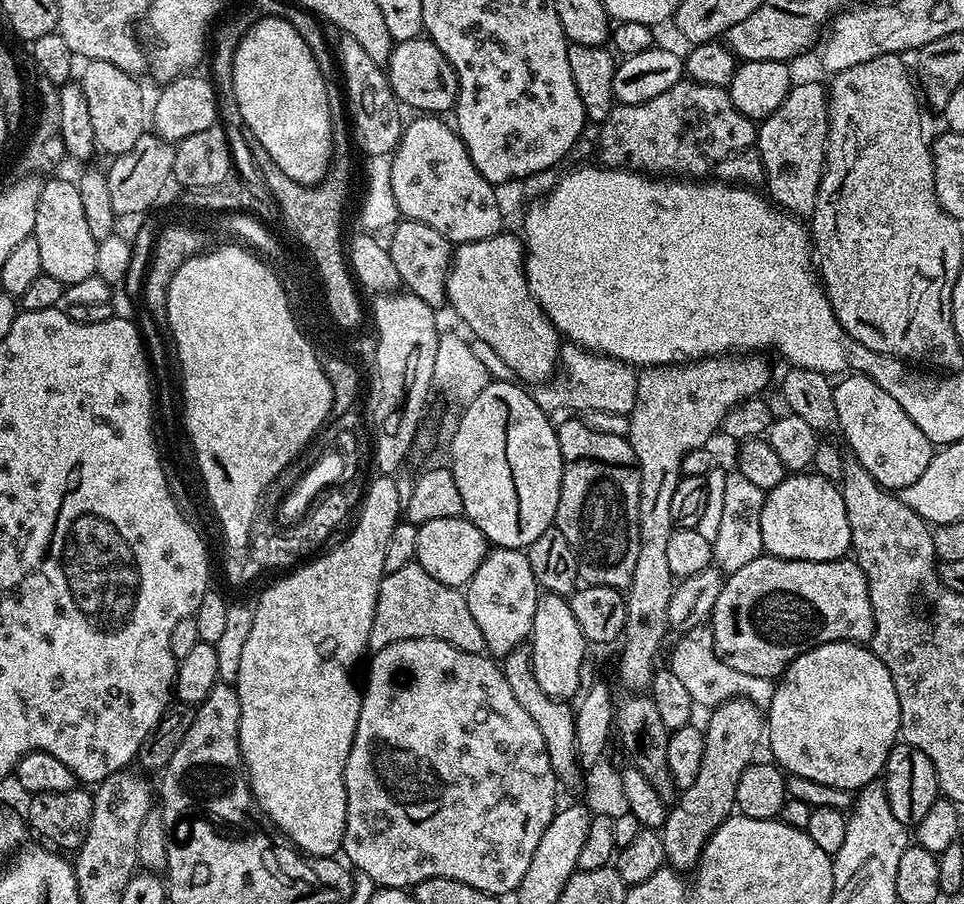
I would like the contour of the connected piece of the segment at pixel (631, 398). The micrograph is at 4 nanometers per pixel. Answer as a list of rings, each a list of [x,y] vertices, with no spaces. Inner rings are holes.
[[[572,341],[561,343],[558,362],[560,374],[531,389],[532,397],[544,412],[555,414],[564,408],[578,410],[580,414],[604,412],[619,416],[631,415],[637,402],[637,373],[633,367],[612,357],[580,348]]]

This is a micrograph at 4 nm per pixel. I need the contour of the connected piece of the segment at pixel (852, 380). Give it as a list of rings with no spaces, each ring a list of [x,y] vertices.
[[[848,374],[835,381],[832,393],[834,410],[838,410],[839,431],[848,439],[851,455],[866,466],[883,488],[901,490],[921,478],[931,462],[934,445],[878,382],[868,376]]]

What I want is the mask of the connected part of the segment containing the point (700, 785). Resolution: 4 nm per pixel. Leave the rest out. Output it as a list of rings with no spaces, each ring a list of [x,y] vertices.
[[[735,696],[733,700],[717,704],[709,716],[712,717],[708,720],[708,728],[703,729],[704,749],[698,779],[694,781],[694,786],[679,793],[680,801],[678,796],[675,803],[667,809],[665,822],[659,829],[664,843],[664,855],[676,870],[695,869],[700,852],[714,830],[718,830],[721,822],[733,815],[738,778],[742,778],[742,770],[746,770],[757,759],[756,743],[759,740],[761,743],[766,736],[765,713],[744,696]]]

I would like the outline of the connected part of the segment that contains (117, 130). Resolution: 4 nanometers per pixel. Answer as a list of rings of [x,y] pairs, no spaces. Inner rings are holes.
[[[90,60],[83,66],[84,73],[78,77],[78,83],[86,94],[97,149],[101,153],[109,152],[112,158],[126,154],[138,138],[146,135],[146,104],[144,108],[144,92],[136,81],[139,79],[126,70],[118,70],[118,66],[113,66],[111,62]]]

